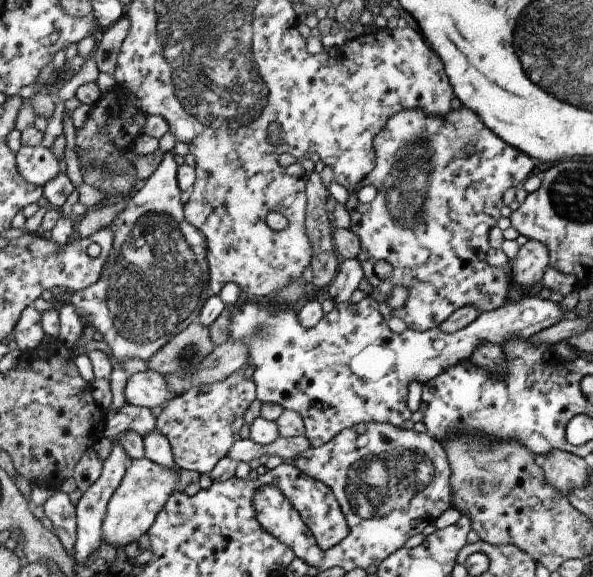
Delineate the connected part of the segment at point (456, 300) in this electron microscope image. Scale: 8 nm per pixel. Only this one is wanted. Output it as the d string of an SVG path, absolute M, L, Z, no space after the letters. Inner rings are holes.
M461 106L458 109L452 109L445 115L431 113L423 108L400 111L389 118L384 129L380 131L380 134L375 139L375 147L376 167L361 185L373 185L377 189L377 195L373 201L366 204L361 203L361 201L357 199L355 191L353 191L350 193L351 195L345 203L345 207L350 215L349 228L351 228L351 231L356 233L362 241L361 251L355 258L357 258L359 263L364 267L365 278L370 281L373 289L377 290L379 293L376 300L380 302L380 310L385 316L385 319L388 320L390 317L399 317L404 321L408 328L418 332L426 332L442 327L444 321L451 318L452 315L461 308L473 306L480 314L481 312L496 310L499 306L503 305L507 300L512 284L507 281L505 271L485 263L485 253L487 253L487 249L490 248L489 245L487 245L487 233L489 233L489 229L495 225L495 221L499 219L499 209L501 209L502 206L501 195L503 195L503 191L505 191L507 187L519 188L521 181L527 179L529 173L533 171L533 167L539 162L533 161L533 158L526 156L523 152L518 152L516 148L512 148L508 143L505 143L500 136L494 133L480 119L480 116L478 116L476 112L465 106ZM381 259L389 262L393 267L391 275L384 280L379 279L379 277L375 275L375 271L373 271L375 263L381 261ZM396 285L404 285L410 293L405 307L398 310L389 307L389 304L387 303L387 296L389 295L391 288Z

